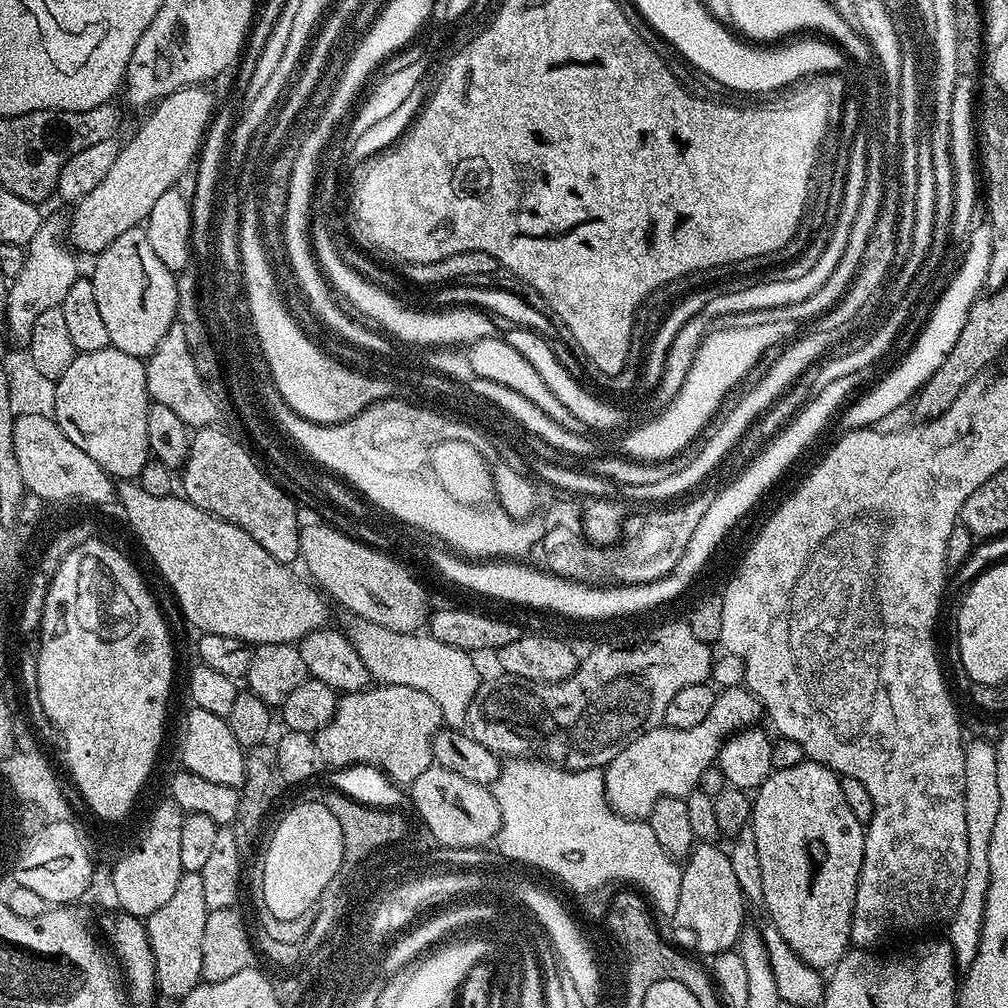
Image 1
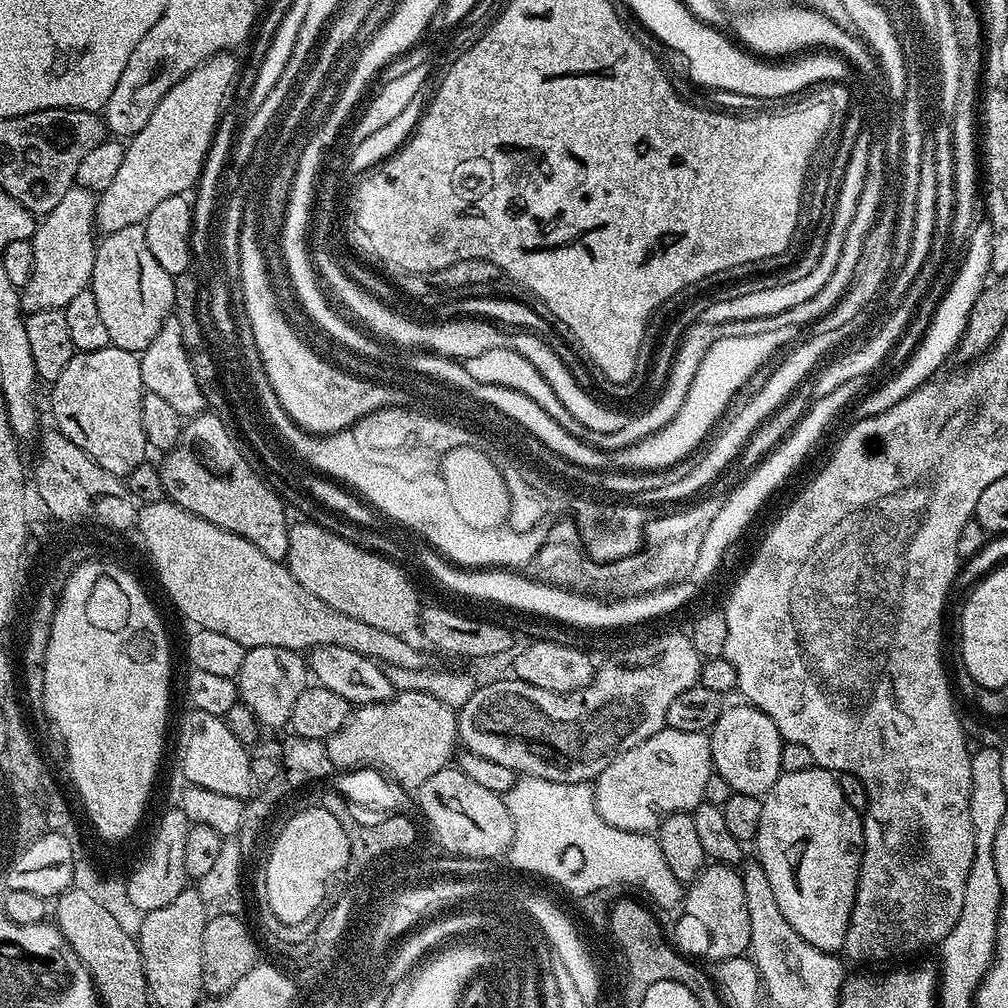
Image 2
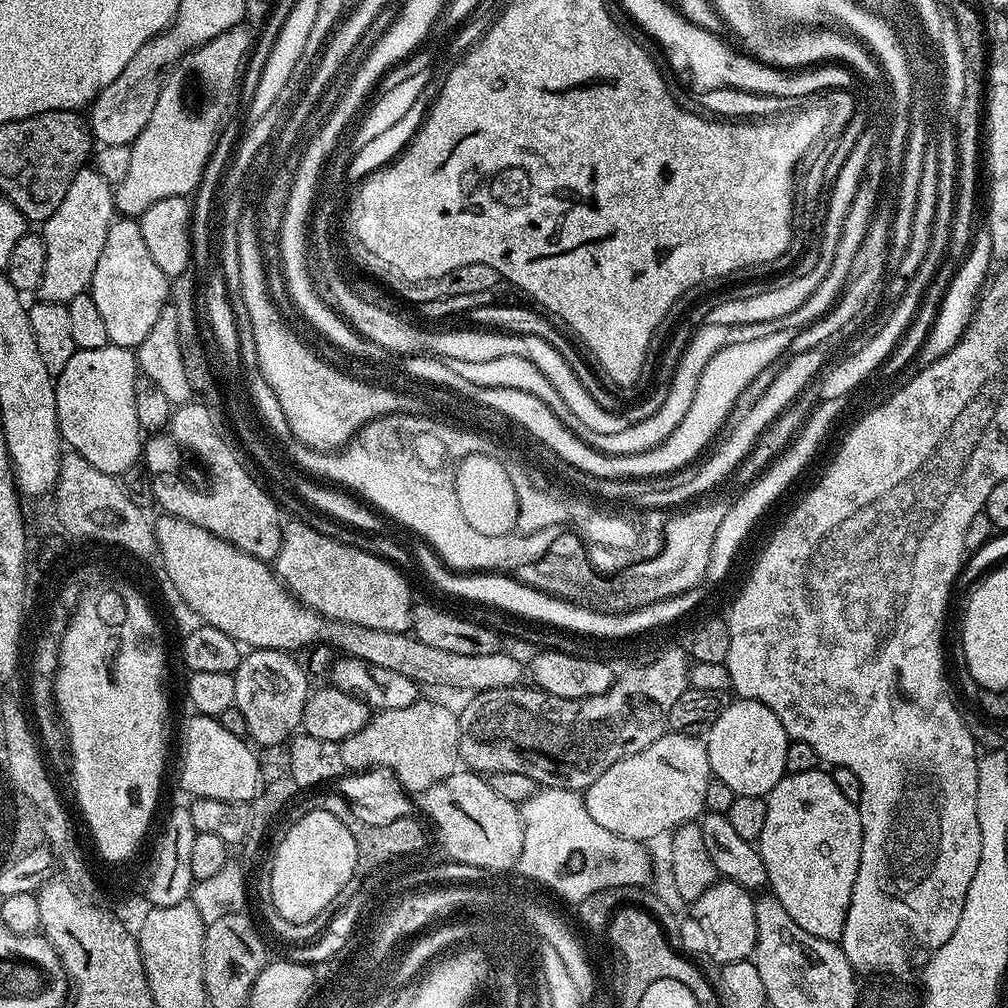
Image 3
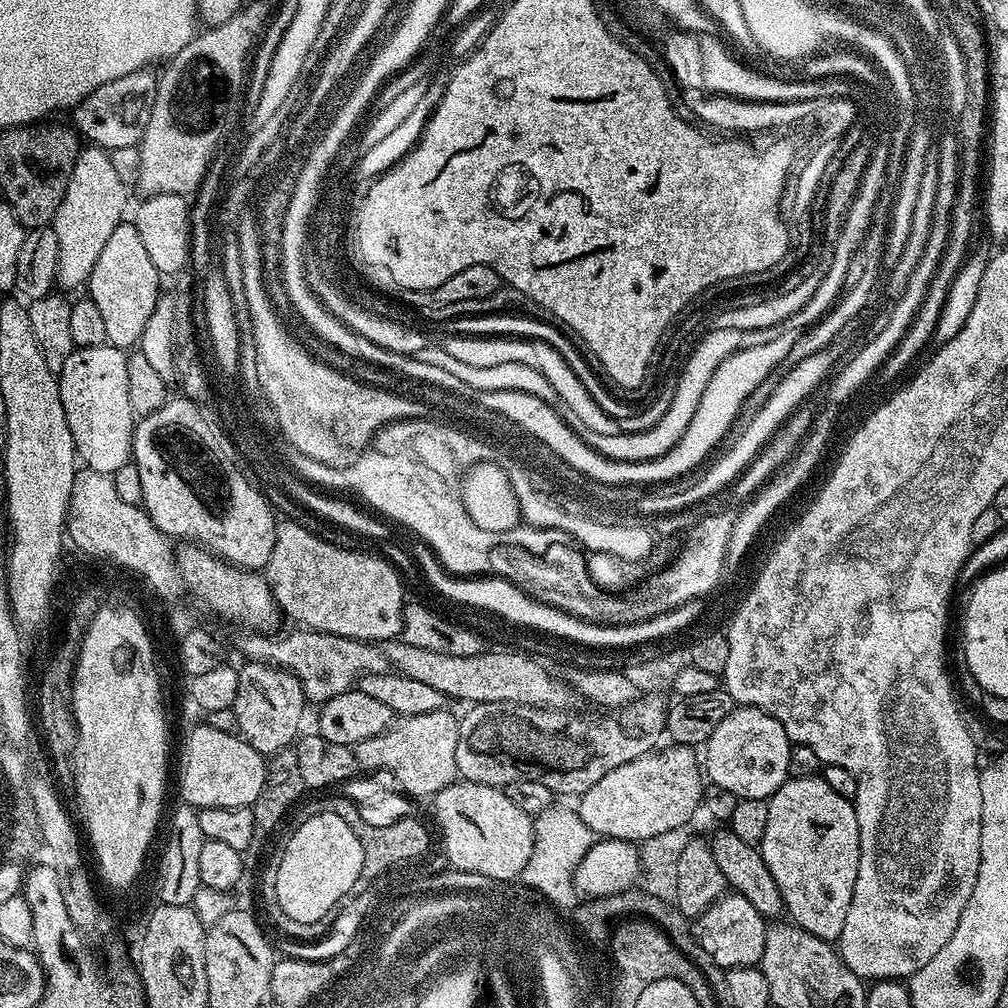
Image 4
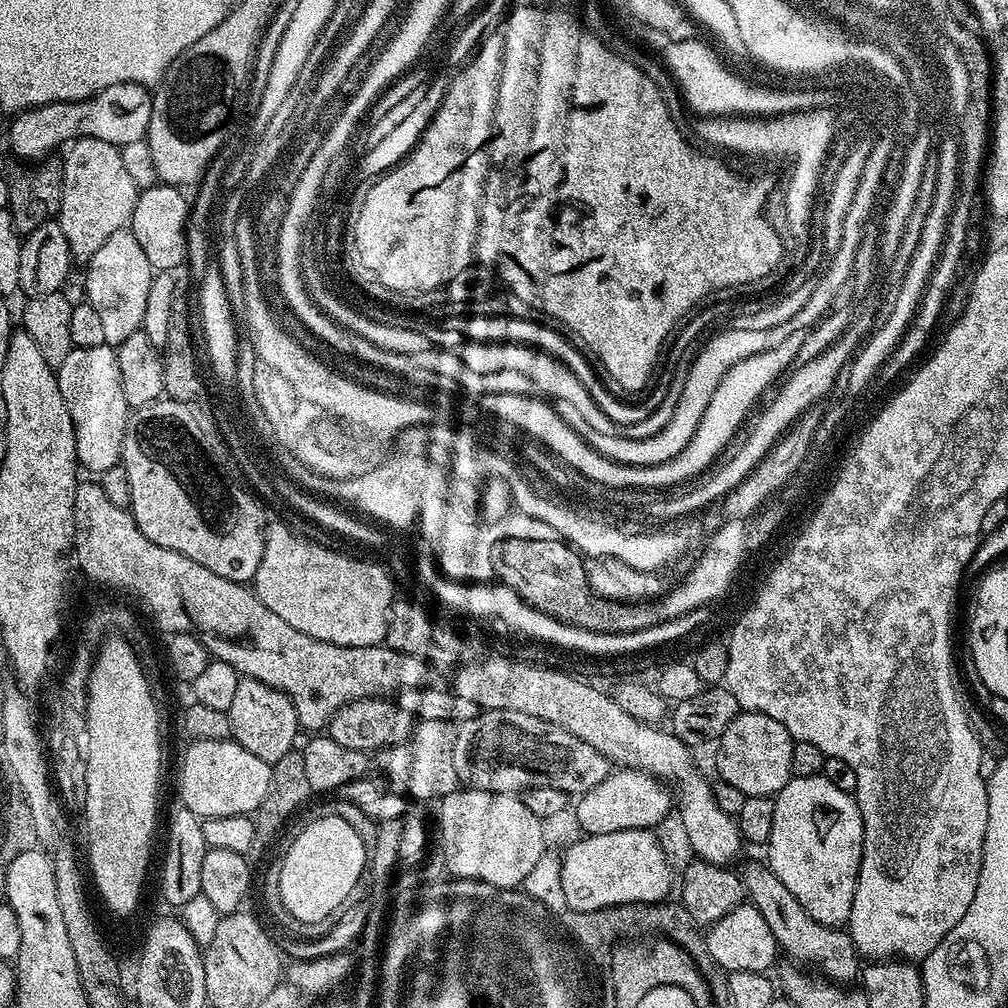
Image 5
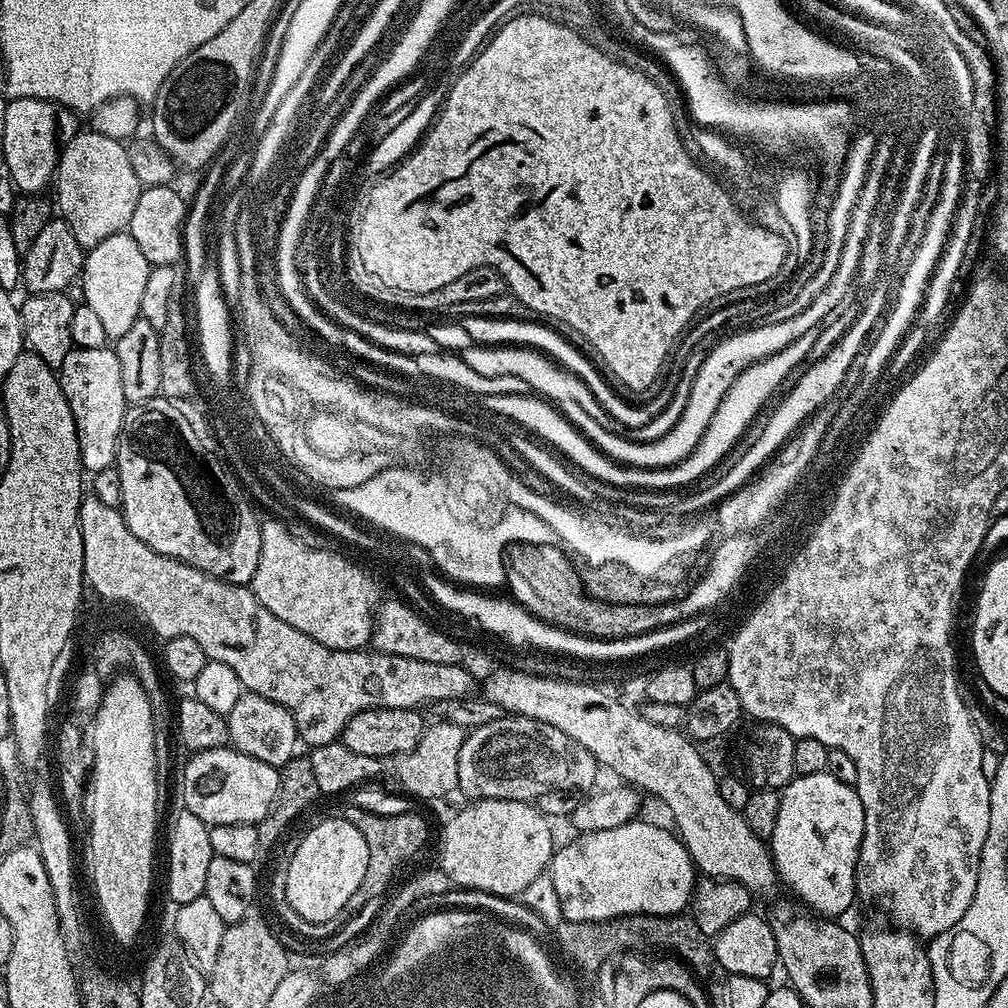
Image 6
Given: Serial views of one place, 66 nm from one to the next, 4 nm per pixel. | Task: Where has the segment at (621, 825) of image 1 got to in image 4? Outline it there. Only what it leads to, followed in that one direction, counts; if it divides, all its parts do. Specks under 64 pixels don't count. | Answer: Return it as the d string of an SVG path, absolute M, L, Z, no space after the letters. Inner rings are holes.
M549 806L535 817L534 820L534 846L530 854L528 865L528 878L532 884L543 889L542 896L549 904L557 909L571 909L577 903L578 893L572 885L572 875L581 858L591 850L594 843L594 834L582 822L579 811L568 808Z

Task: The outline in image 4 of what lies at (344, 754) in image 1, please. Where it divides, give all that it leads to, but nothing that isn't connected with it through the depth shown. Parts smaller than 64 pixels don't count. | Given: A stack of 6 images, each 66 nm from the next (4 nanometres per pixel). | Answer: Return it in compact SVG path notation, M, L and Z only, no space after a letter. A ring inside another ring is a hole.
M448 710L430 714L414 714L397 719L392 727L366 742L354 745L356 762L369 773L386 771L393 781L412 798L435 797L446 786L457 783L456 751L460 721Z

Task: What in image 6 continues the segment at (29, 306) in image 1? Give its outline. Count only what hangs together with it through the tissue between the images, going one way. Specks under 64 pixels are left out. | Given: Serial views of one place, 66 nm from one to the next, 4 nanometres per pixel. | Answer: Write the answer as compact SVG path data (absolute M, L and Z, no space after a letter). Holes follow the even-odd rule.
M91 130L77 131L76 136L70 138L70 142L61 152L60 165L57 166L54 177L55 188L55 203L58 205L59 215L68 223L70 230L74 230L74 238L78 238L80 247L85 250L98 246L98 242L110 238L110 234L118 234L127 229L130 214L134 214L134 205L142 191L142 185L130 166L127 147L119 140Z

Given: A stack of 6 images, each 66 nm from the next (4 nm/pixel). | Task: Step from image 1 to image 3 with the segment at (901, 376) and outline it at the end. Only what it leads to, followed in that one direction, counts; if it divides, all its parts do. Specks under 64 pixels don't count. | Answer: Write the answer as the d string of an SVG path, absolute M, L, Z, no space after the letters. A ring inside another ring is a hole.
M986 228L977 229L973 233L971 244L963 257L964 262L960 266L957 265L954 271L954 276L941 300L926 341L919 350L918 360L921 365L932 364L938 358L945 356L950 349L957 345L959 340L963 339L964 332L972 323L981 292L989 279L990 266L993 267L994 264L992 256L990 232Z

